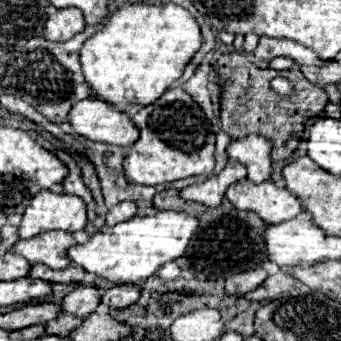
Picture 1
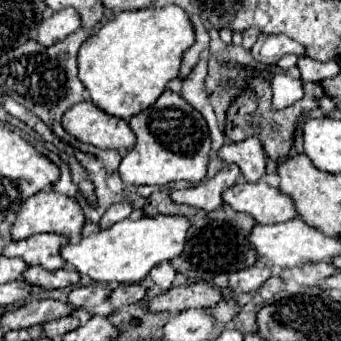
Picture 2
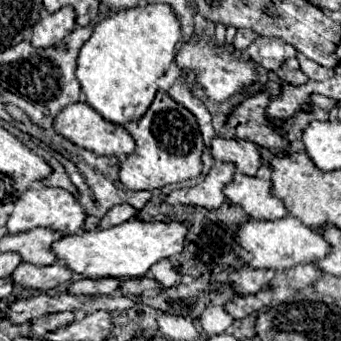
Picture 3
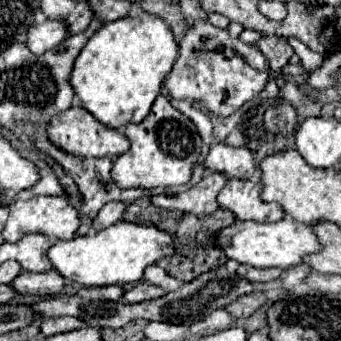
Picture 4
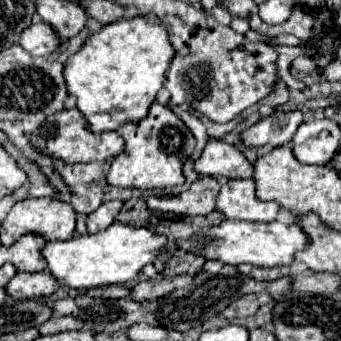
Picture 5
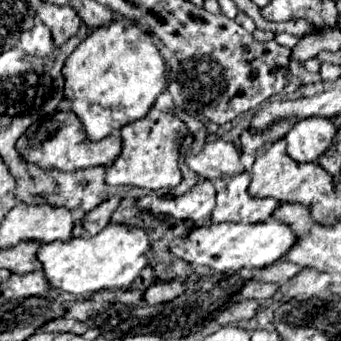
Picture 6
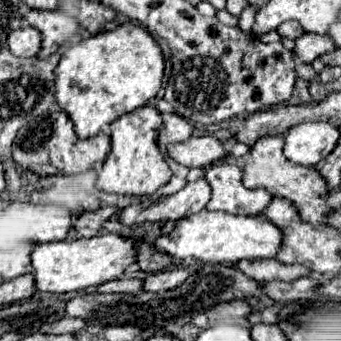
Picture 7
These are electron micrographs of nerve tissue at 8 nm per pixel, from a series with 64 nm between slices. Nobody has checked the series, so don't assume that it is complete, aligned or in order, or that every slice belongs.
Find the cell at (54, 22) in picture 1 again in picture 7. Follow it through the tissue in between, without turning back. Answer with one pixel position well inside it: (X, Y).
(25, 43)

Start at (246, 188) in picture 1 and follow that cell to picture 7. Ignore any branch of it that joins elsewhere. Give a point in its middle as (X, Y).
(228, 195)

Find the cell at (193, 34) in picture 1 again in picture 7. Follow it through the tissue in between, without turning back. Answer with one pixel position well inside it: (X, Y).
(114, 73)

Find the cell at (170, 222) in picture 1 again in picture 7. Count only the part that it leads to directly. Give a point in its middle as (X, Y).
(62, 267)

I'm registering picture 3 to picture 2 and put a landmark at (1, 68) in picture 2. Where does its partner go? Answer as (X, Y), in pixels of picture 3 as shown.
(0, 66)

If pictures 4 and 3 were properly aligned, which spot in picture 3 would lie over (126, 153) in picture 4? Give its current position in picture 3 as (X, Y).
(129, 156)

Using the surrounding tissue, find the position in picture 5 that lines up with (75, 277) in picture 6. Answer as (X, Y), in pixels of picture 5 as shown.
(73, 276)

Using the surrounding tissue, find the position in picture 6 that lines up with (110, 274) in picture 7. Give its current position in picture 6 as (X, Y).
(116, 279)

